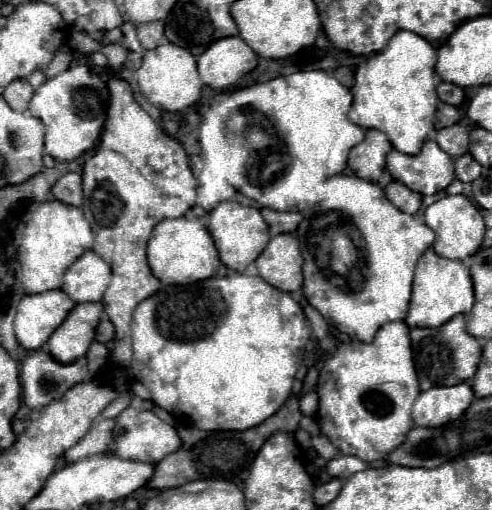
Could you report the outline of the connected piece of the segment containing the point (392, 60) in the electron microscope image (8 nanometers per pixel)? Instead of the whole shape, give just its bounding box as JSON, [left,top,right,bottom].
[349,30,440,154]

